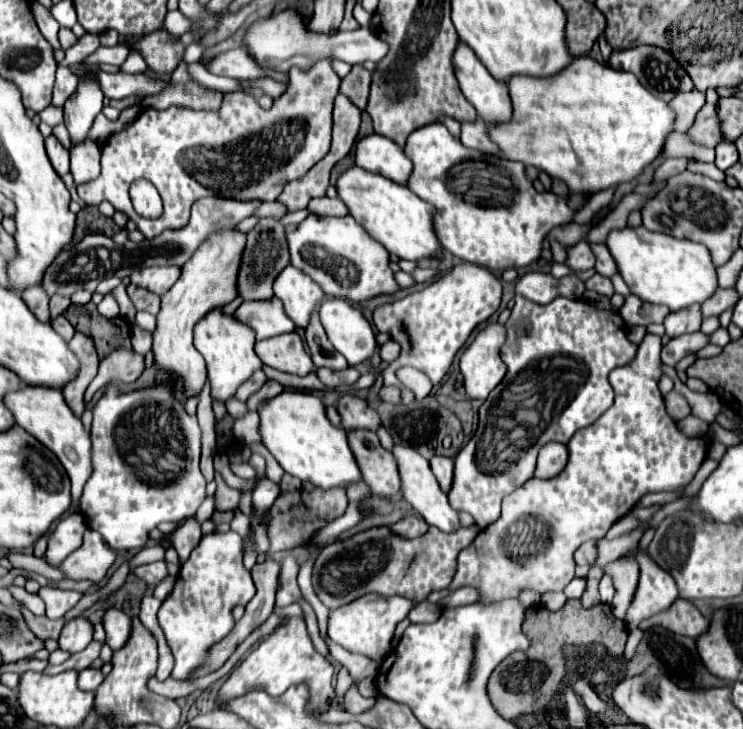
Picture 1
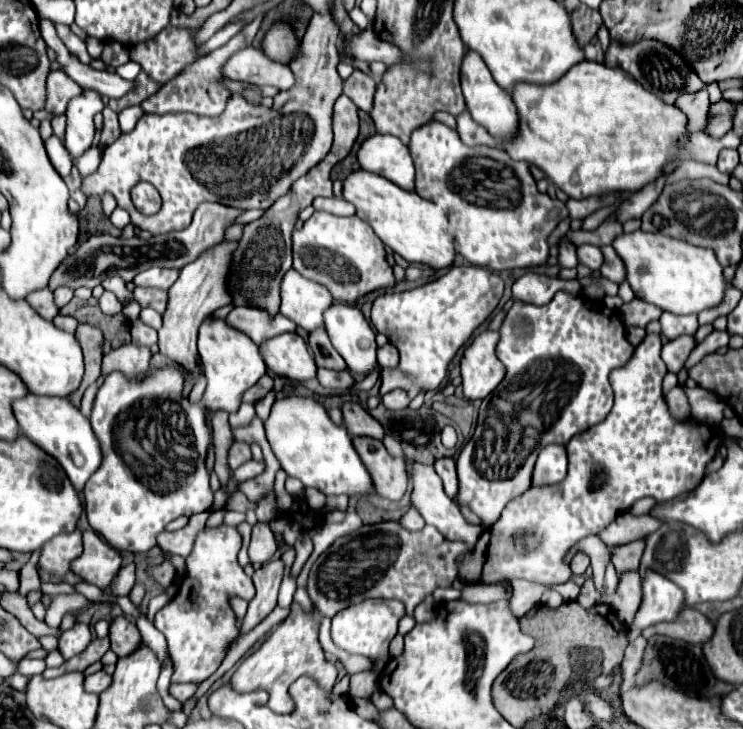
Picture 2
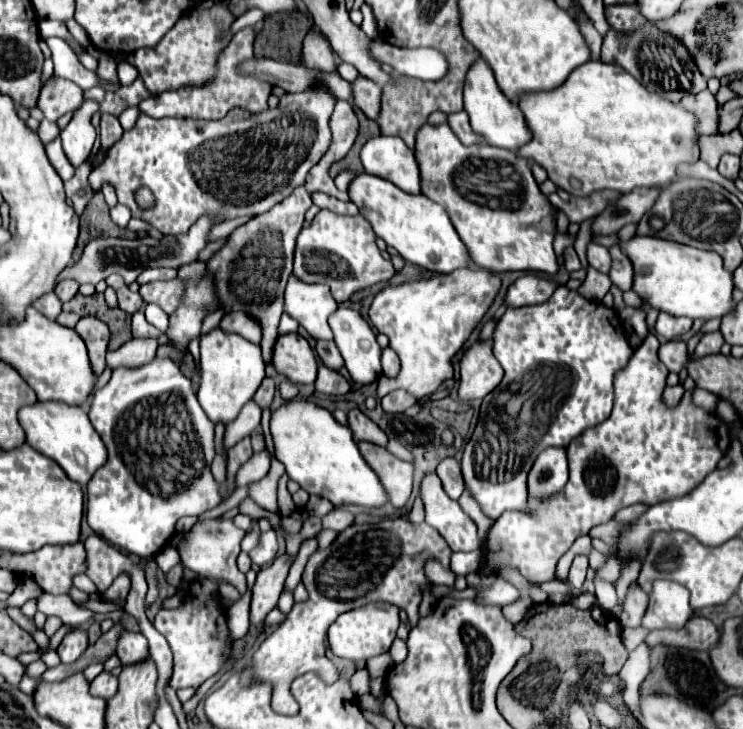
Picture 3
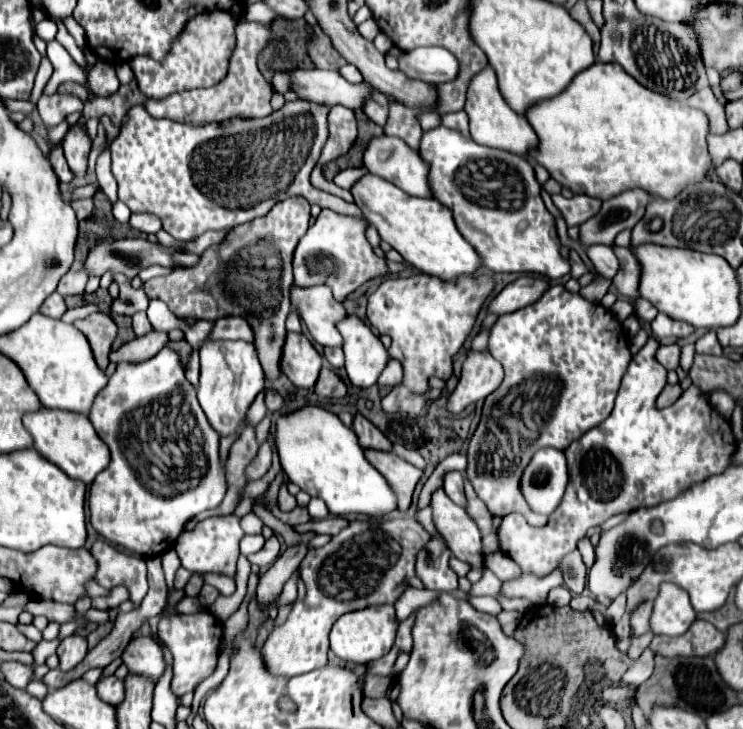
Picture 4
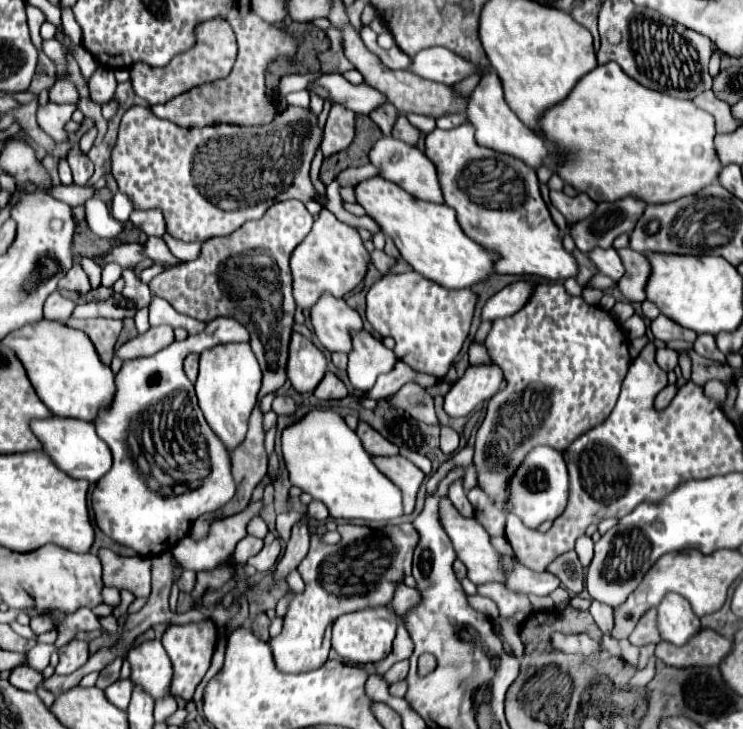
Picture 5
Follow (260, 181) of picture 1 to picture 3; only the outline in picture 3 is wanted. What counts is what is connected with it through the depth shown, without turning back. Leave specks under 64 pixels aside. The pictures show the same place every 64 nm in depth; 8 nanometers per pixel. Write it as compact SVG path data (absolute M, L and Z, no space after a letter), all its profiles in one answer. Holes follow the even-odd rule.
M310 30L304 38L302 44L302 54L300 54L300 66L304 68L314 68L316 72L336 72L336 62L334 62L334 52L330 48L328 38L322 32ZM316 84L316 86L312 86L312 88L304 90L304 92L296 92L296 94L290 94L290 92L288 92L288 94L280 96L280 102L278 102L278 108L276 108L276 110L262 110L262 112L256 112L256 114L252 114L252 112L248 112L248 110L244 110L244 108L232 108L232 110L230 110L224 118L220 118L220 120L194 120L194 118L158 118L158 120L156 120L156 118L146 116L146 114L140 114L136 126L134 126L128 134L122 134L122 138L120 138L112 148L108 148L104 162L102 162L98 168L94 168L94 170L90 172L88 182L90 182L90 188L92 188L94 192L98 192L104 182L110 182L110 184L114 186L114 190L116 190L118 202L124 204L124 206L128 206L134 218L140 218L140 220L148 222L152 228L160 230L162 234L184 234L184 232L188 232L188 228L202 216L202 212L214 214L218 220L230 220L230 218L246 216L246 214L252 214L252 216L264 214L264 212L268 212L274 204L278 204L280 200L284 200L286 196L290 196L290 192L292 192L300 182L304 182L308 170L326 154L326 150L328 150L328 146L330 146L330 138L332 138L328 122L330 122L334 104L336 104L336 96L334 96L324 84ZM140 186L148 186L148 188L154 192L154 196L156 196L156 206L154 206L152 210L148 210L148 212L142 210L142 208L138 208L138 204L136 204L136 200L134 200L134 192L136 192L136 188L140 188Z

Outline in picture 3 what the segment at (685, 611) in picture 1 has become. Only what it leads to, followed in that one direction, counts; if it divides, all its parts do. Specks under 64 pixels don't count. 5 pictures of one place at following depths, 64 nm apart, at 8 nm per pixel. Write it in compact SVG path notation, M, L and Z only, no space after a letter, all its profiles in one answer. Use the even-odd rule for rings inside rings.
M692 616L678 632L676 630L652 630L646 636L646 644L678 644L692 650L710 650L720 638L718 628L702 616Z

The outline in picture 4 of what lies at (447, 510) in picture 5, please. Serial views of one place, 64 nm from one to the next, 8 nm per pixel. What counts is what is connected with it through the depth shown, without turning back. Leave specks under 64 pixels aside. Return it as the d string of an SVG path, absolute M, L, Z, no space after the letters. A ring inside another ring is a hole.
M436 488L430 498L432 508L432 522L438 534L448 544L450 552L472 564L468 572L468 580L474 584L482 578L482 548L480 548L480 530L476 522L466 514L464 508L454 504L442 488Z

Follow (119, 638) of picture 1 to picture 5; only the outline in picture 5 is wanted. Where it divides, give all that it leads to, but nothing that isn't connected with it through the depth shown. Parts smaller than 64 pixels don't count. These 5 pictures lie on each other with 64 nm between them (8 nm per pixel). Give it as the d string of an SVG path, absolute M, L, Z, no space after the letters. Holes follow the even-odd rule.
M160 640L136 644L126 654L132 674L130 680L140 684L152 698L162 698L172 680L172 664Z

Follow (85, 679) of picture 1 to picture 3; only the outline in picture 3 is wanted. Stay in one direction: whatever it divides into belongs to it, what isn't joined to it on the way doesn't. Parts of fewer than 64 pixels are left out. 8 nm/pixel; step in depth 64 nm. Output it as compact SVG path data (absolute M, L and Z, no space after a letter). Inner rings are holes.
M100 672L90 682L90 692L92 692L92 696L100 696L106 700L106 698L116 694L116 684L118 684L118 680L110 672Z

